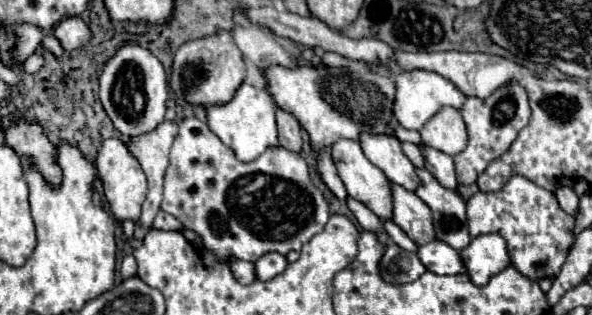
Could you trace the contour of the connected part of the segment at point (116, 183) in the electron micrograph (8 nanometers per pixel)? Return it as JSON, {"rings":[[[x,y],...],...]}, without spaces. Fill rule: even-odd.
{"rings":[[[105,140],[101,150],[97,152],[97,158],[95,158],[95,168],[99,172],[99,178],[103,182],[103,194],[105,194],[105,200],[111,208],[111,214],[119,220],[119,222],[125,222],[125,220],[133,220],[137,222],[139,216],[141,216],[141,204],[147,196],[147,180],[145,180],[145,174],[137,162],[137,158],[127,150],[125,142],[121,140]]]}

